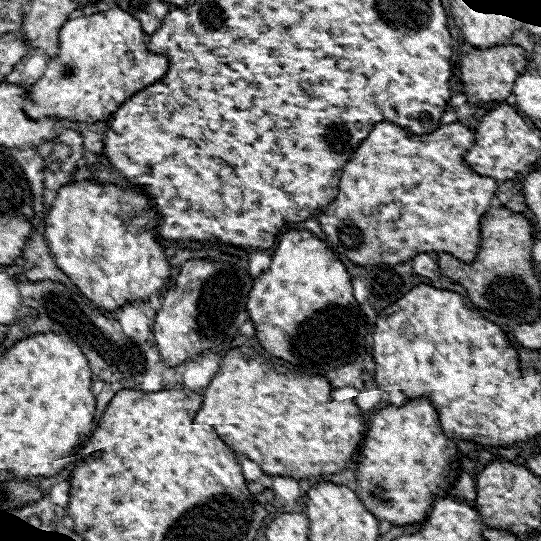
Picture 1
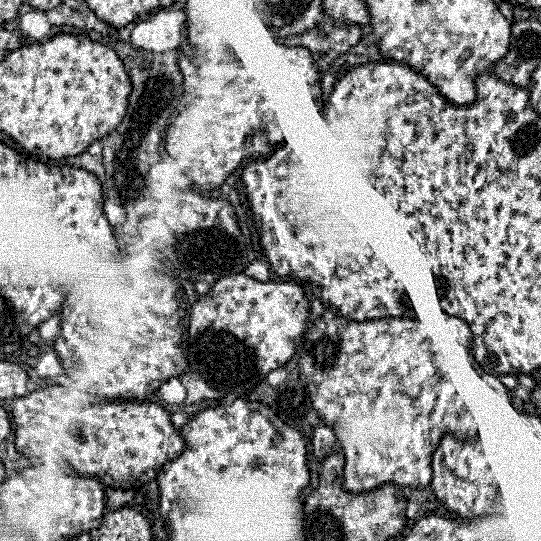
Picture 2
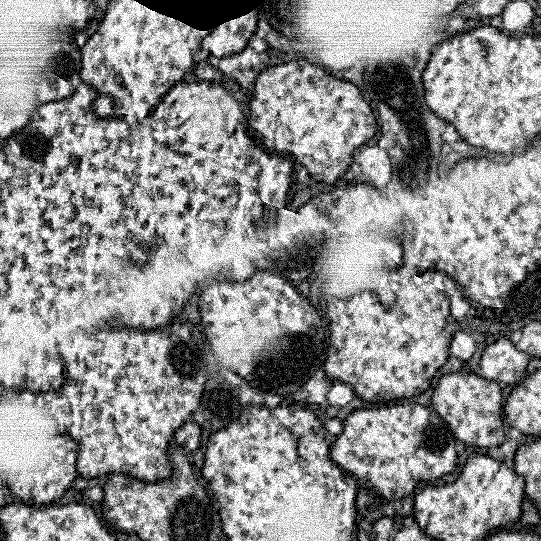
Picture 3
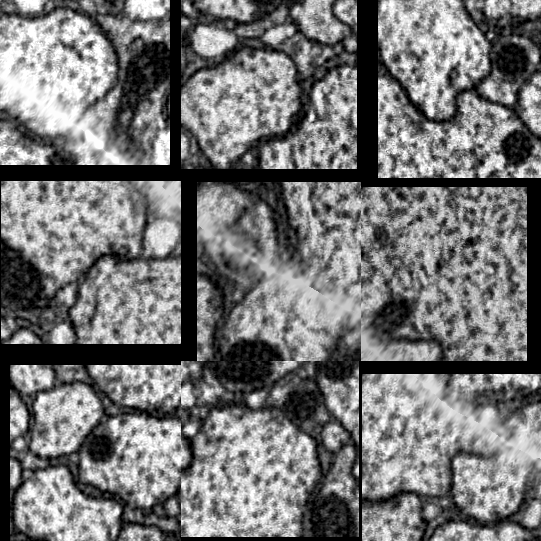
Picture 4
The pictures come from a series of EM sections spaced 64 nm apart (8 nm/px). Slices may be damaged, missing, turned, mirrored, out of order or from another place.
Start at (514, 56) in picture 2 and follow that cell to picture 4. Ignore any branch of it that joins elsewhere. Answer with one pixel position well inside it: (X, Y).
(514, 58)

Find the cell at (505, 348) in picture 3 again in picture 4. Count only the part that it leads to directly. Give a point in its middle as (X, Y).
(34, 372)

